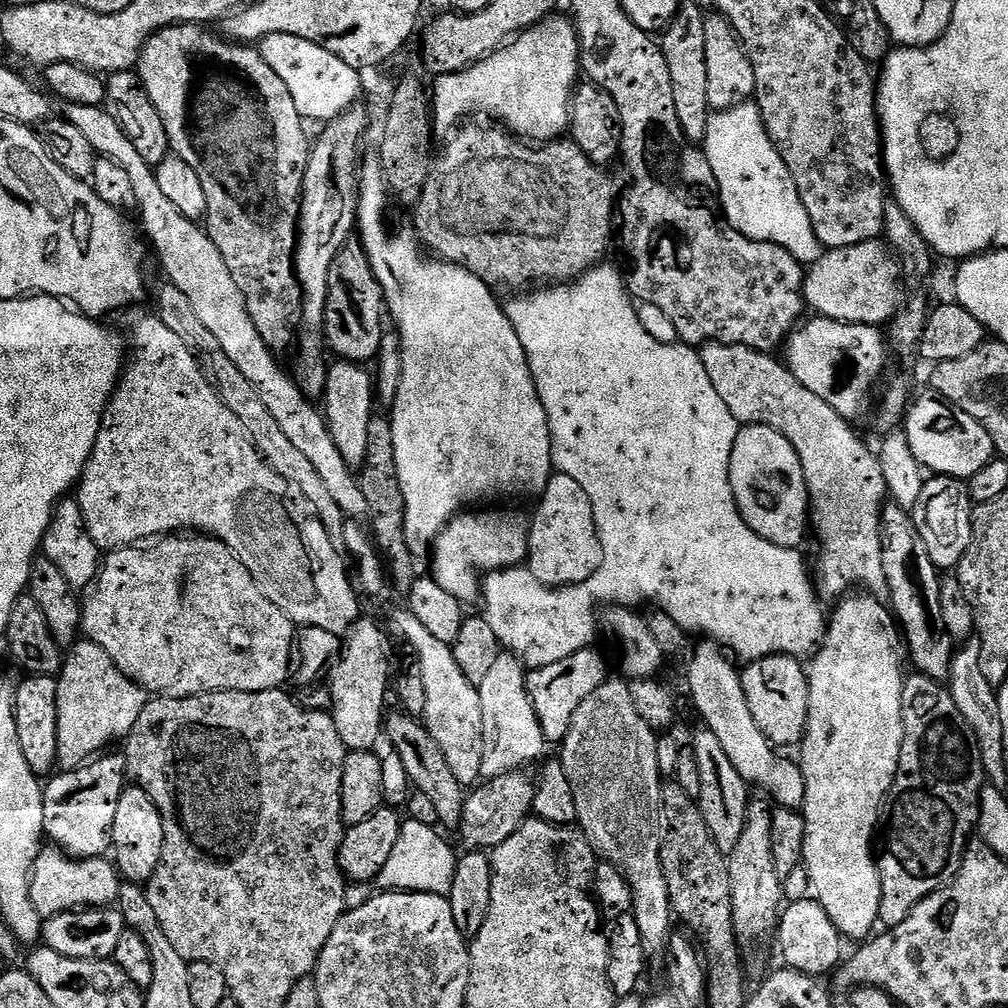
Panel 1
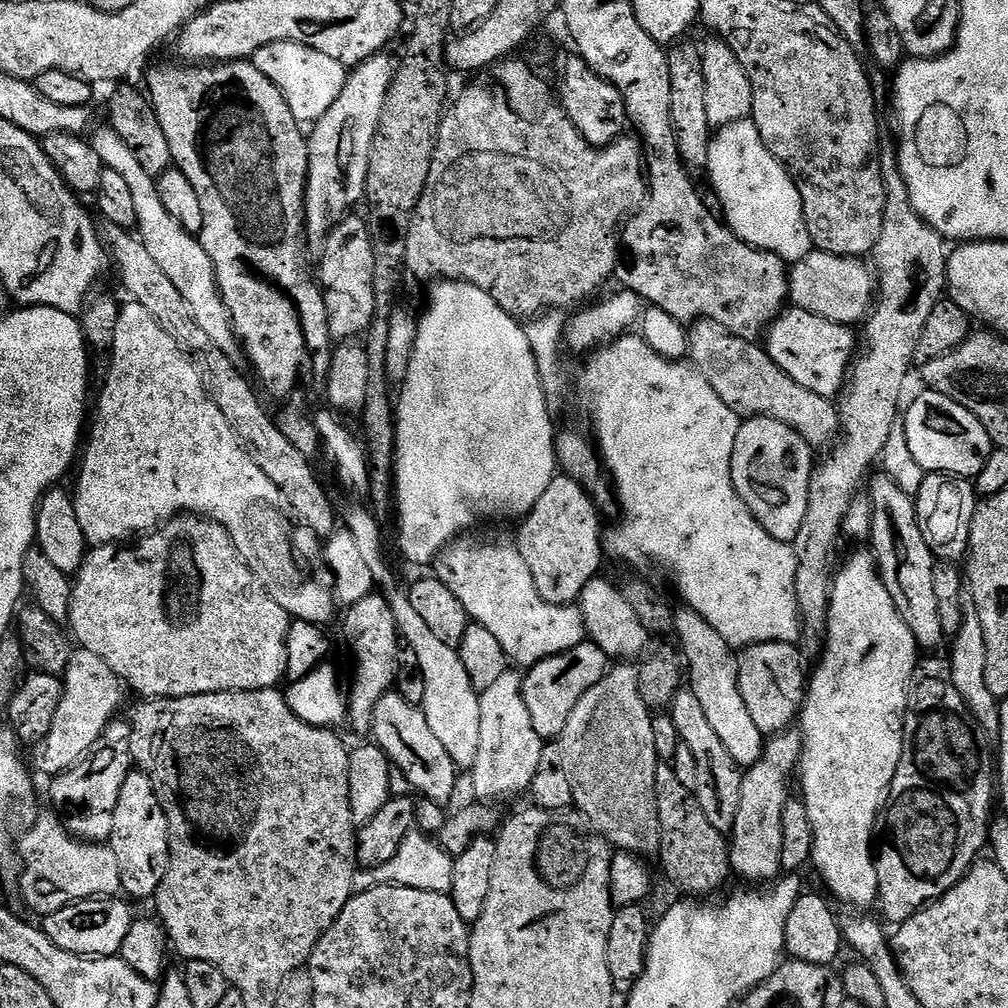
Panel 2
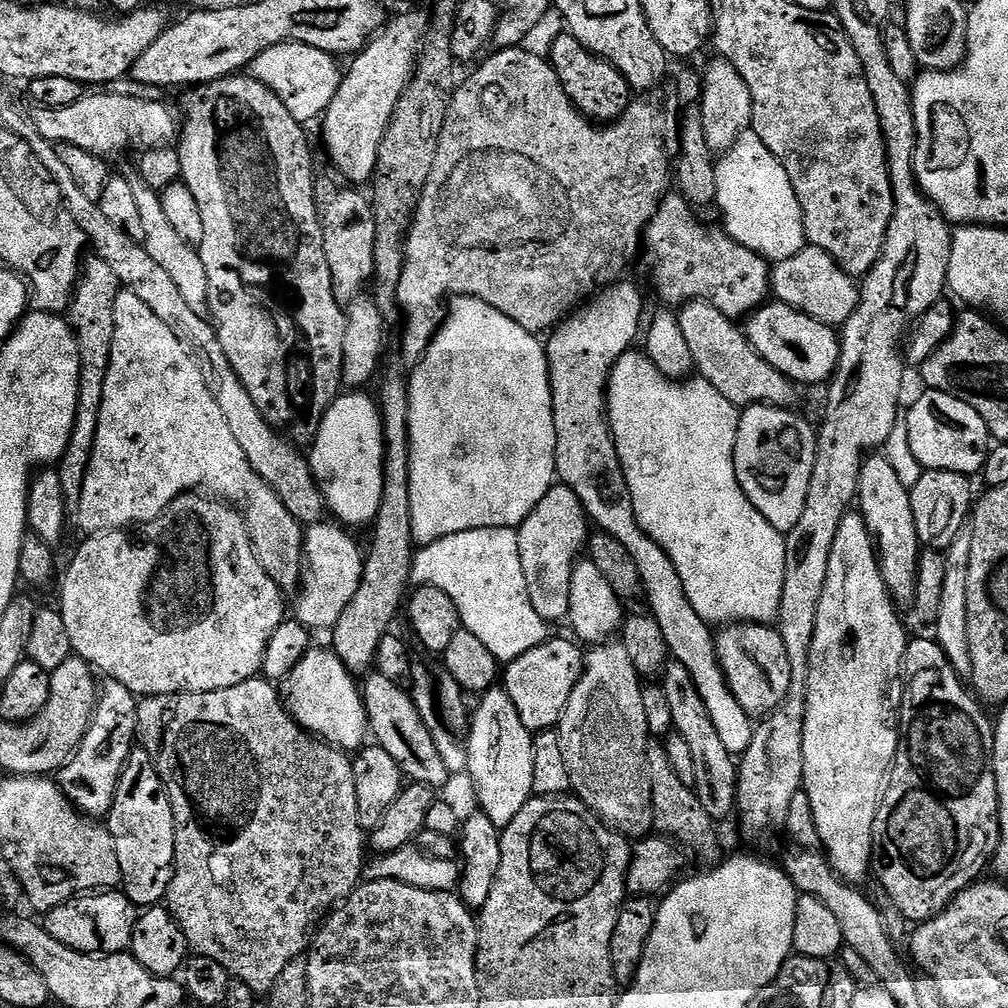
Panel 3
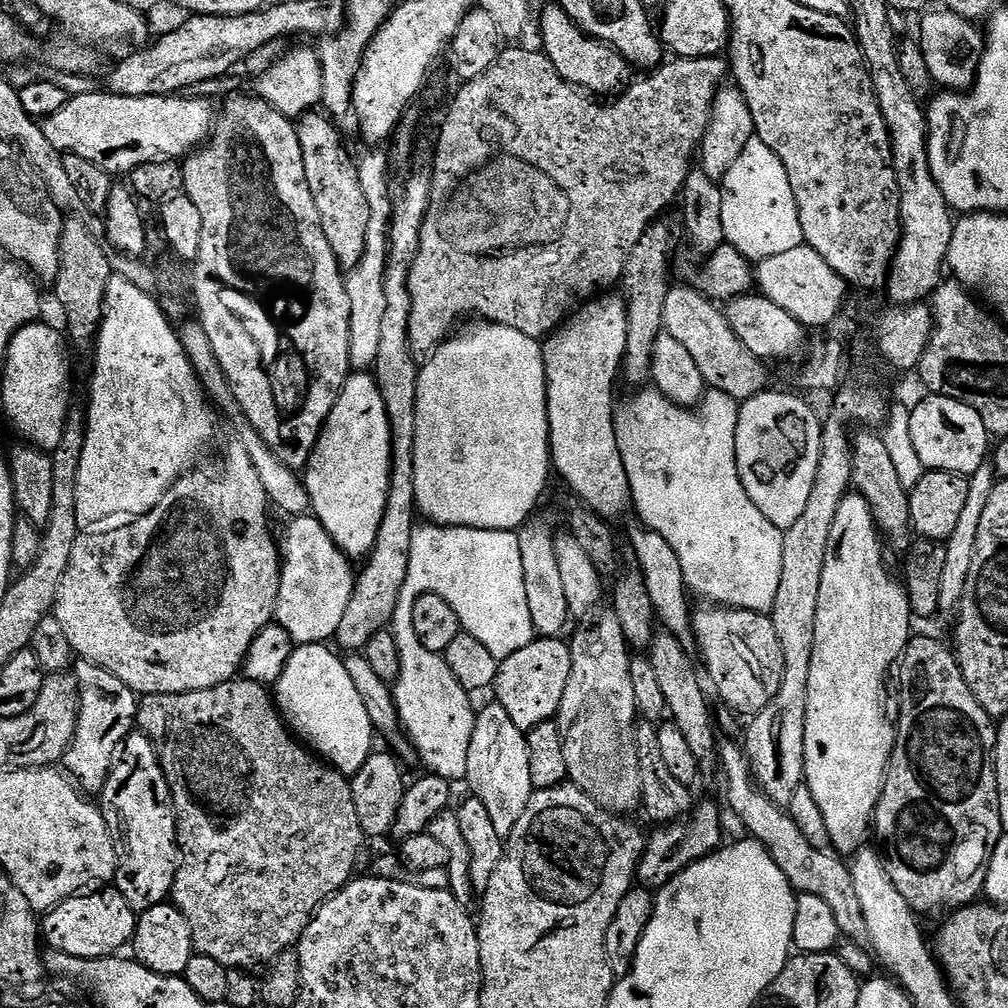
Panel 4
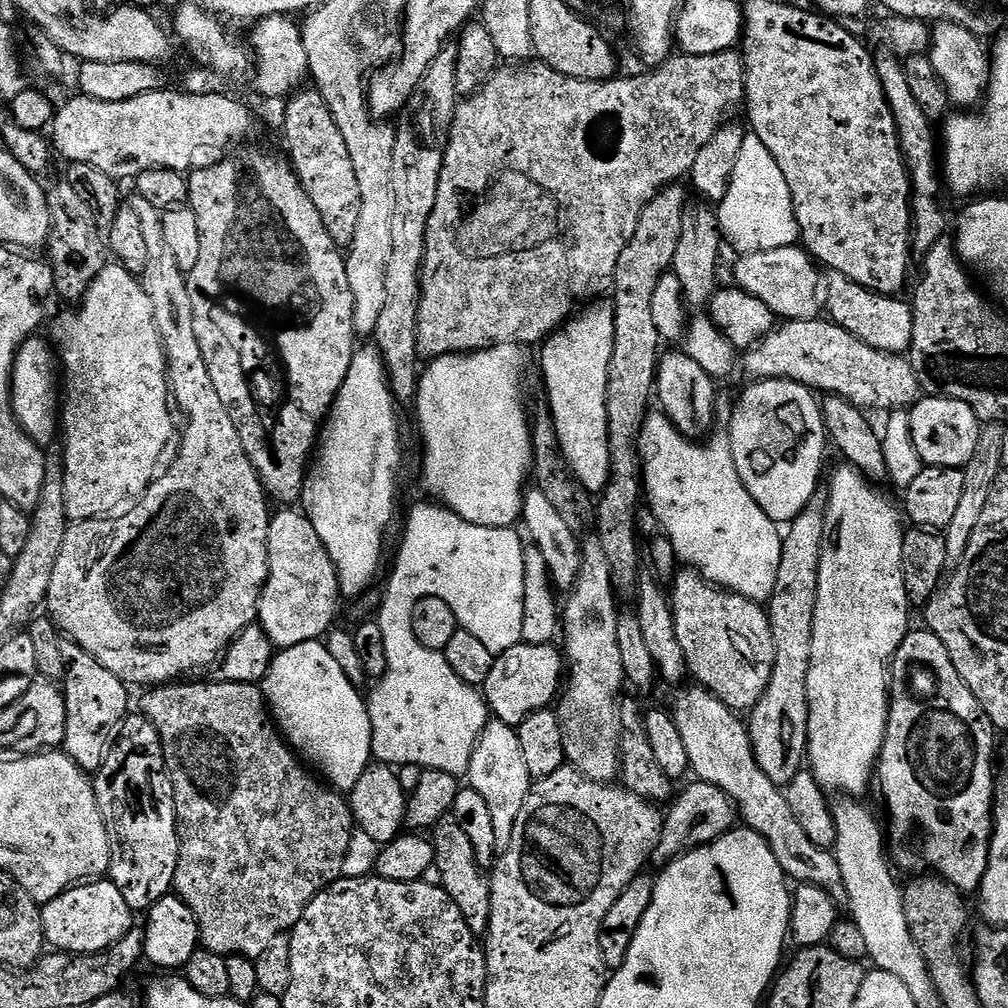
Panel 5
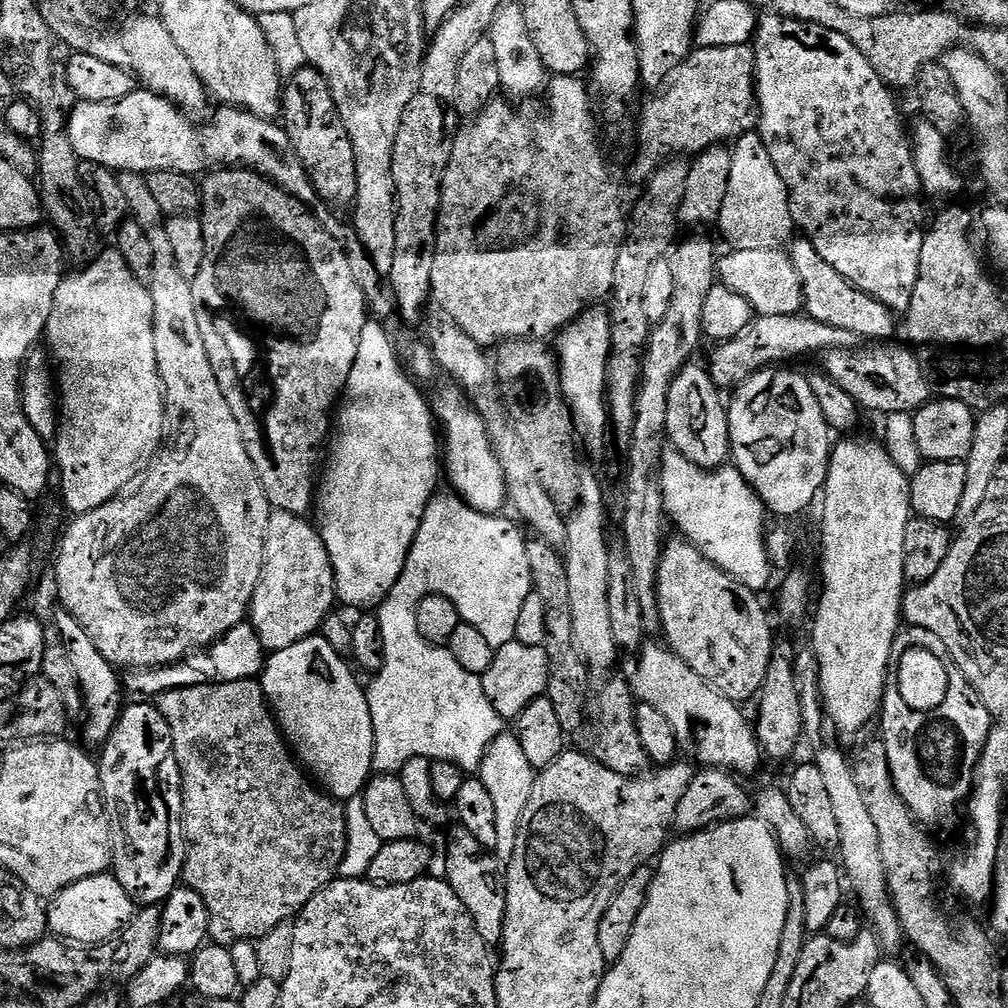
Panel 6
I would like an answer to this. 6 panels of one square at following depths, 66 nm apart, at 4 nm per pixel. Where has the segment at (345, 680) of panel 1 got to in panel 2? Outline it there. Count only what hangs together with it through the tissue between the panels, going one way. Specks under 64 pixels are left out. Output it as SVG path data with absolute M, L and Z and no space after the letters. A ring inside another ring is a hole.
M373 594L362 598L347 609L344 616L344 640L352 651L352 689L347 689L347 723L356 732L371 733L375 707L397 683L396 640L398 633L394 622L394 610L384 595Z

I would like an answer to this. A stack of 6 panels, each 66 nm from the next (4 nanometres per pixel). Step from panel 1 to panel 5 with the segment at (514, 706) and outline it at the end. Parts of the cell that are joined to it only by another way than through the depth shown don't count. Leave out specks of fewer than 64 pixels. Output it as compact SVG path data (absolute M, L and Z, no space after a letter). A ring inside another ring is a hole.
M495 718L489 719L480 735L480 741L476 743L466 780L474 790L478 790L478 794L482 794L486 806L490 806L497 849L507 848L514 834L514 822L518 822L518 814L522 814L522 806L534 783L531 774L526 770L520 739L513 725Z

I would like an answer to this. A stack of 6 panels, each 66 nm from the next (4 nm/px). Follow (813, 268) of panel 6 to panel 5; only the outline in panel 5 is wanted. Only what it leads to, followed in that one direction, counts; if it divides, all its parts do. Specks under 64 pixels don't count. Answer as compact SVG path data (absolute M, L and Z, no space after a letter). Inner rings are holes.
M837 272L827 273L826 312L831 320L842 326L842 330L854 334L854 338L866 342L866 346L874 346L874 350L889 352L895 356L907 353L914 338L914 314L911 303L907 299L900 299L904 298L872 292Z

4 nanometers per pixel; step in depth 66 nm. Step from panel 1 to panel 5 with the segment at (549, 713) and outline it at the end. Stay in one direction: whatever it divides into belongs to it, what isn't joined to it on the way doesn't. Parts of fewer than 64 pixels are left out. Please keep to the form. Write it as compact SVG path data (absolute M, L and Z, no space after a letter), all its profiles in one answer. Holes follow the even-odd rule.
M521 642L493 659L490 678L486 678L482 686L482 695L495 719L519 726L530 714L545 711L551 705L548 703L557 699L566 676L566 660L561 649L556 647L555 643L532 645Z

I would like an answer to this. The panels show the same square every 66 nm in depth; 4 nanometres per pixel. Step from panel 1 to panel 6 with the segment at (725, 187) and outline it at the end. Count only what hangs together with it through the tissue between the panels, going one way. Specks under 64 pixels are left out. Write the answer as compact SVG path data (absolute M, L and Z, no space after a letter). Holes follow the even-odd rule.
M751 131L735 141L730 162L730 186L726 202L722 202L718 229L735 250L770 250L780 248L794 232L788 191L770 162L770 154L762 138Z

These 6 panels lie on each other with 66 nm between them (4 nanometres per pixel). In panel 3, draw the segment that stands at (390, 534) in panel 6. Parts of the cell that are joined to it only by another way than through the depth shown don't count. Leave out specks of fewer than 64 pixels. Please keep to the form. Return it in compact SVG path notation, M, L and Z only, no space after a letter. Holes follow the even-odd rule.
M348 390L336 397L336 401L326 410L320 420L316 436L310 442L312 453L306 459L312 468L312 477L320 488L329 513L337 516L341 525L349 529L371 525L378 514L382 502L382 482L384 481L384 427L380 421L380 405L367 396L364 390Z

